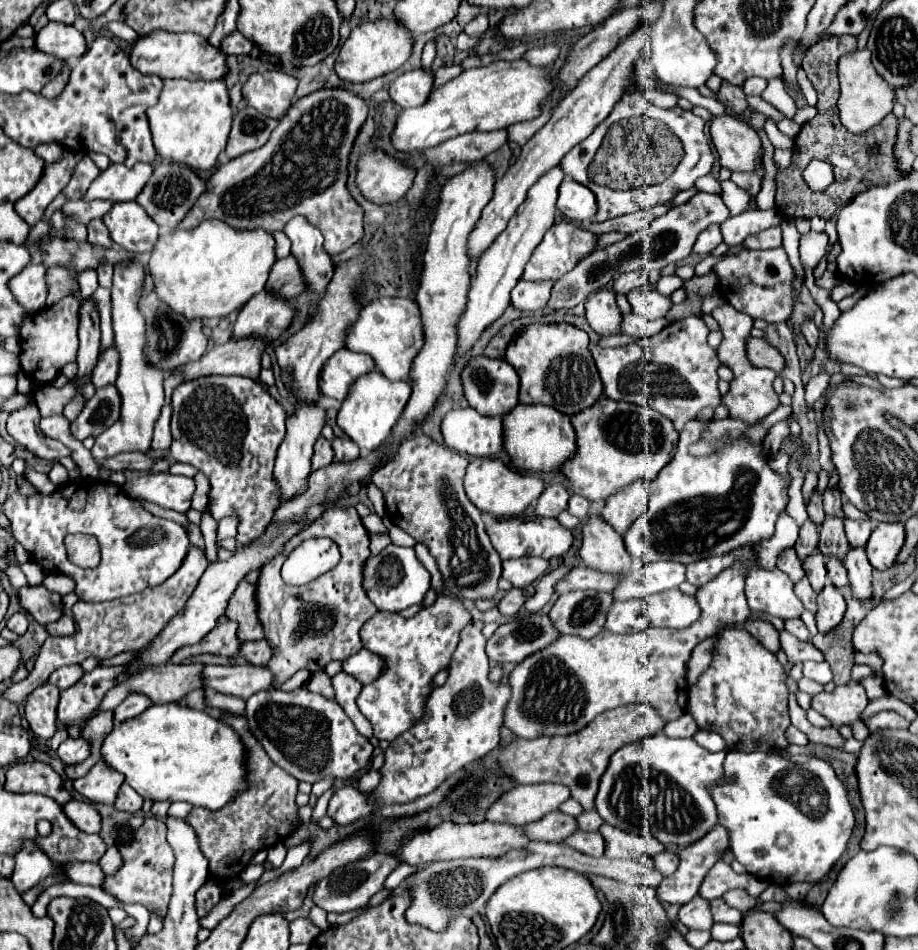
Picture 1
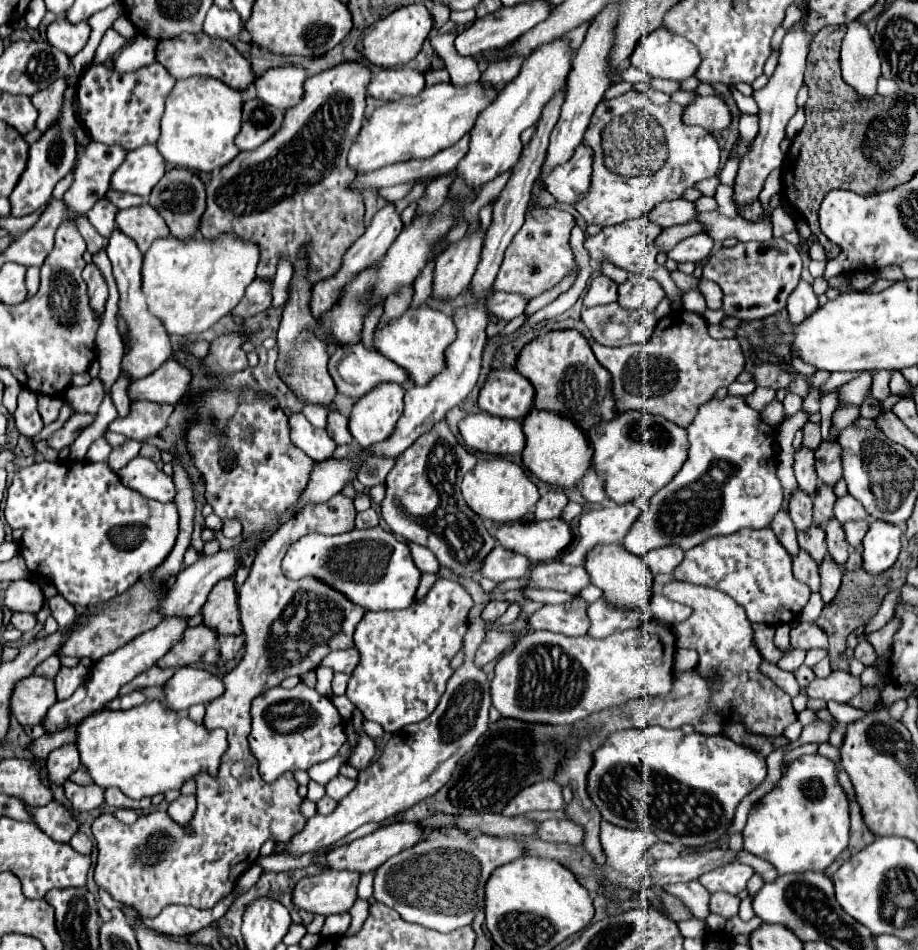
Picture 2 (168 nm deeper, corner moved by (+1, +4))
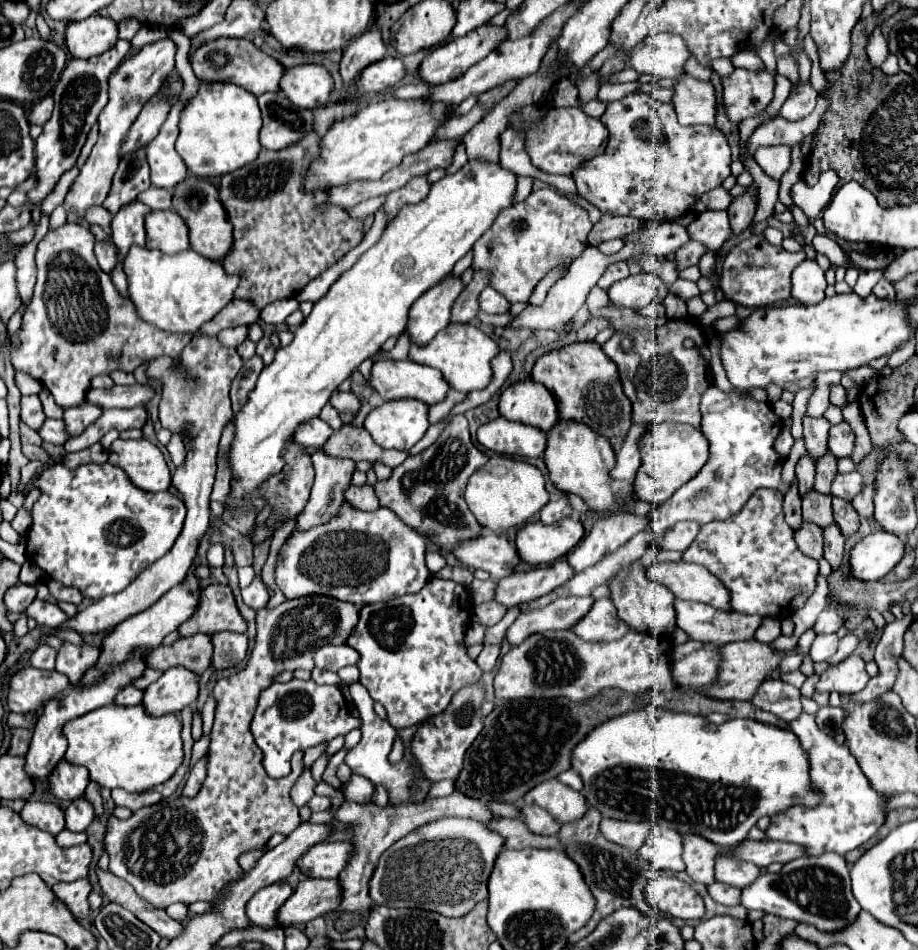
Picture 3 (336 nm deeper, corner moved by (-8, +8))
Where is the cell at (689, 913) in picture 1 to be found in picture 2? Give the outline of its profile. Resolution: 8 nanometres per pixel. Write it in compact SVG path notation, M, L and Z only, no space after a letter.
M692 880L688 884L672 884L668 888L664 888L666 892L670 892L672 896L676 896L690 912L694 918L698 920L706 920L708 918L708 900L710 900L710 892L698 882Z

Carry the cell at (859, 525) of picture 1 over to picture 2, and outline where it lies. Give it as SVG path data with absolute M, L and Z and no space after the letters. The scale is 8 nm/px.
M852 496L838 498L836 506L834 506L834 514L840 520L840 524L844 524L848 520L868 520L864 506L860 502L856 502L856 498L852 498Z

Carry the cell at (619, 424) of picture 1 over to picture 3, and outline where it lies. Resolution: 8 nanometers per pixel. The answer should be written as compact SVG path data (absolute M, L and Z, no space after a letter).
M663 422L653 426L643 436L643 464L633 482L633 492L639 500L647 500L651 504L663 504L673 496L681 484L689 482L709 460L709 442L703 432L689 424L673 424Z

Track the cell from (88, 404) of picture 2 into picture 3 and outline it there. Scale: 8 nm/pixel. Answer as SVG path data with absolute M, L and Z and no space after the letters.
M83 402L81 406L73 406L73 408L65 410L63 412L63 422L65 422L67 436L69 438L79 436L89 424L93 424L101 416L101 412L103 412L103 408L87 404L87 402Z

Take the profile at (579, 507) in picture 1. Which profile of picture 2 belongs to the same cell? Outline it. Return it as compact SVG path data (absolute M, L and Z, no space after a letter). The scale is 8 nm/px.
M588 470L588 472L584 474L584 478L582 478L582 482L580 482L580 492L582 492L584 500L590 502L590 504L602 502L602 500L606 498L604 488L602 488L602 482L600 482L600 478L596 476L594 470Z

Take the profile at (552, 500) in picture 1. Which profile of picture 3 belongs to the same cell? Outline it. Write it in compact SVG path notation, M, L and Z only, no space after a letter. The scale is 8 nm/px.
M561 496L559 500L551 500L551 502L547 502L543 506L543 510L541 510L541 522L543 524L555 524L555 522L559 522L563 518L569 518L571 514L573 514L571 504L567 502L565 496Z

